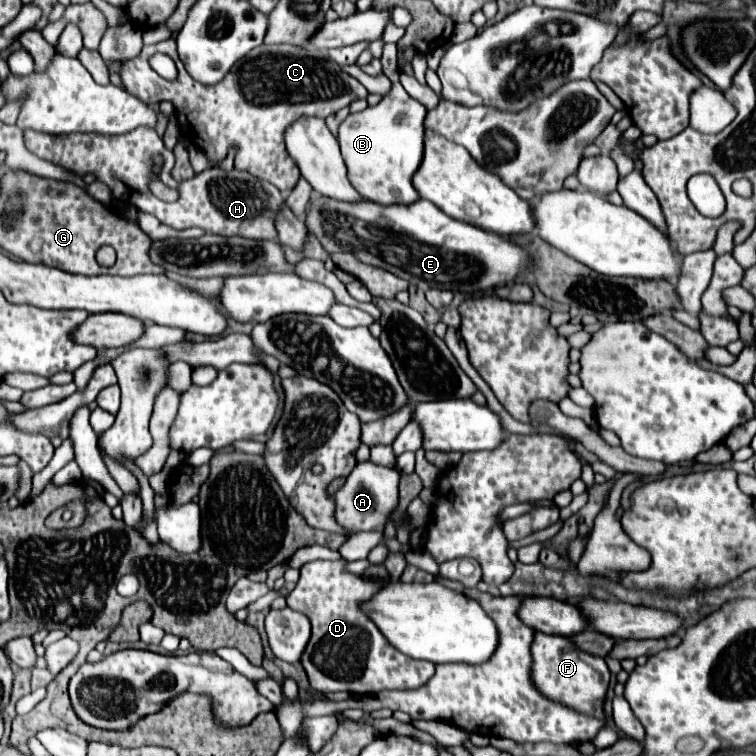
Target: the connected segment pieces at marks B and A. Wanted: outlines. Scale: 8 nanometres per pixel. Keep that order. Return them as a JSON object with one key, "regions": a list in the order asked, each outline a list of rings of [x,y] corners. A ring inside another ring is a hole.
{"regions":[[[[384,44],[384,54],[380,58],[384,74],[390,78],[390,92],[376,104],[368,106],[358,114],[348,114],[340,124],[338,142],[342,148],[342,158],[348,168],[348,180],[352,186],[376,204],[412,204],[420,200],[420,194],[412,186],[412,176],[422,162],[424,152],[424,128],[422,120],[426,108],[408,96],[408,92],[398,82],[396,66],[396,44]]],[[[372,460],[358,462],[346,478],[346,484],[334,494],[338,524],[348,528],[350,532],[376,530],[376,522],[386,522],[390,510],[398,502],[398,478],[400,472],[396,468],[384,468],[380,464],[374,464]]]]}

